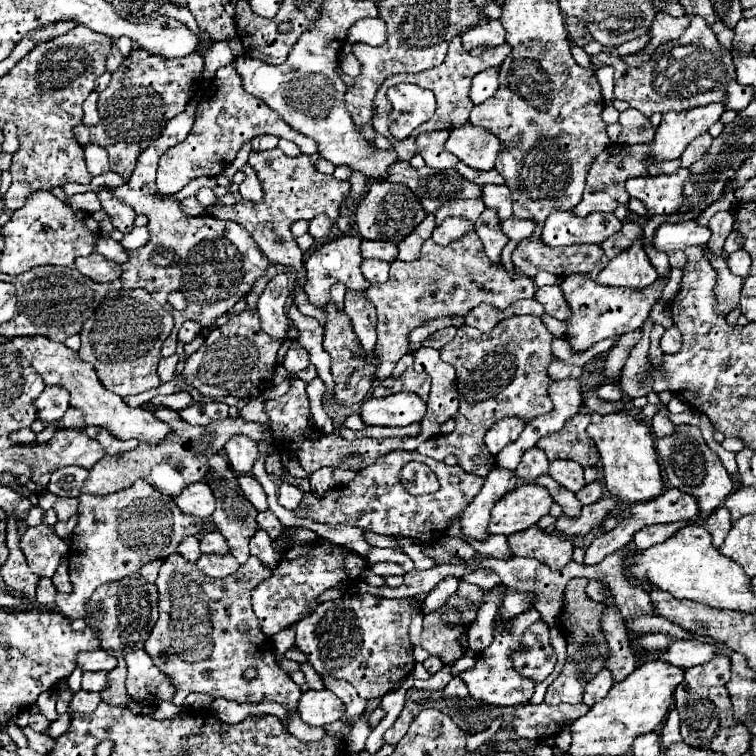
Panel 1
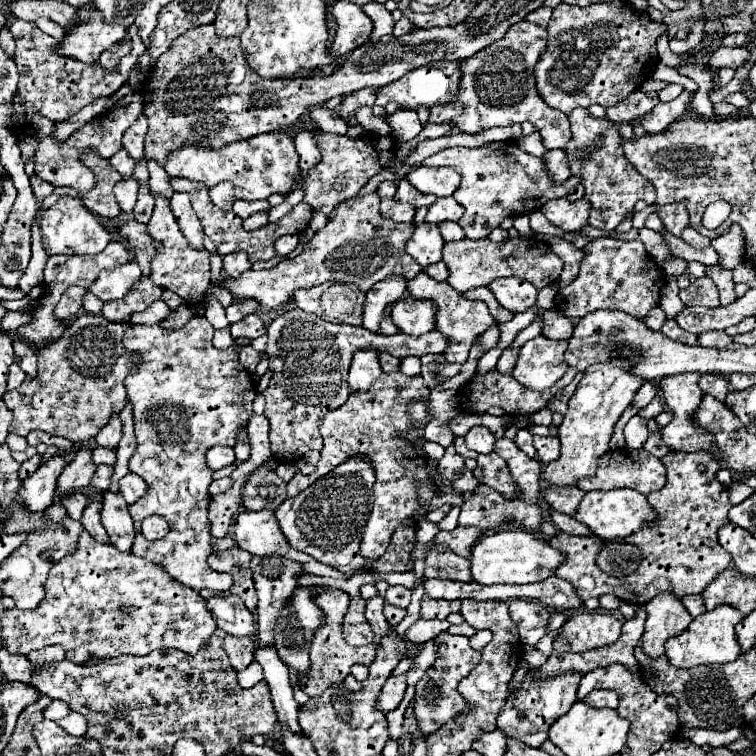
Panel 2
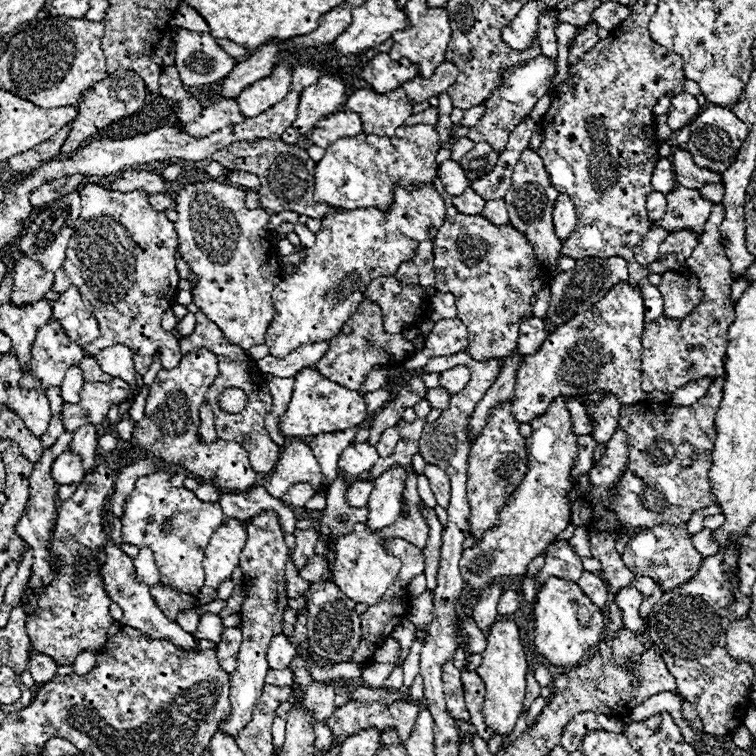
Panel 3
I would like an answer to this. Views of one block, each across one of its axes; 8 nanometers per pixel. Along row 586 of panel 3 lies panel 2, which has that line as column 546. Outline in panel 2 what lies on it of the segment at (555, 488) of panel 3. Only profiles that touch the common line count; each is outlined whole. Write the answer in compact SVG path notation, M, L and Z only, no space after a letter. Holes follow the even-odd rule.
M628 358L610 360L604 364L590 366L574 396L568 402L568 412L564 422L560 424L560 458L550 462L544 472L544 480L548 484L574 484L580 478L590 478L596 472L596 462L602 454L608 452L608 442L612 436L612 428L618 422L620 414L630 406L634 394L644 384L644 378L638 378L630 372L632 362Z

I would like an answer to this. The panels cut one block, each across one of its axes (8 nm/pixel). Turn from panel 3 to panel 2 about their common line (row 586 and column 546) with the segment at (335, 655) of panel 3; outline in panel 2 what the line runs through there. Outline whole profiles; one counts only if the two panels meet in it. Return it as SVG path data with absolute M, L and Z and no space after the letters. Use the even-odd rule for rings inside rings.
M550 308L542 312L542 336L550 338L550 340L568 340L572 336L572 322L560 314L560 310Z

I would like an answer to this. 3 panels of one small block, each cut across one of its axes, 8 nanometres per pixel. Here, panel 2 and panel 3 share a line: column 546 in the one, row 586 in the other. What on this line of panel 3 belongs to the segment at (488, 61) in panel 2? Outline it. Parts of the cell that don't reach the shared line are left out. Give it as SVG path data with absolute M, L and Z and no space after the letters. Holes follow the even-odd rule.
M64 432L60 434L60 438L54 442L54 446L50 446L48 450L42 452L42 458L34 464L34 472L30 474L30 498L28 498L28 506L22 514L22 518L18 520L16 524L16 534L30 546L34 548L34 568L32 568L32 578L30 578L30 584L34 588L42 586L42 584L50 584L50 580L54 578L52 574L52 568L50 568L50 562L48 562L48 548L46 548L46 542L50 542L50 532L52 532L52 512L56 512L56 492L58 492L58 486L54 486L54 480L50 478L50 468L52 468L52 462L58 454L66 452L68 450L68 444L72 440L72 434L70 432ZM108 544L104 552L106 552L106 560L104 560L100 572L102 572L104 584L106 584L108 596L112 598L112 602L116 602L124 610L124 618L120 622L124 626L138 628L140 632L146 632L148 636L154 636L154 639L174 640L178 646L182 646L186 652L190 652L196 646L196 640L188 632L184 632L176 622L170 622L162 616L162 612L158 610L158 606L152 600L150 588L136 580L132 558L128 554L124 554L118 546L112 546L112 544Z

